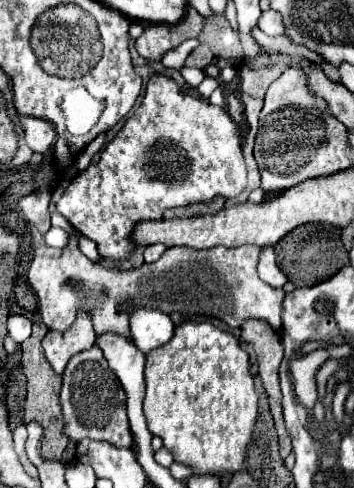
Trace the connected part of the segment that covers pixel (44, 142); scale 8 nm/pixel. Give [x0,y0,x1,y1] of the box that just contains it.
[20,116,56,152]

